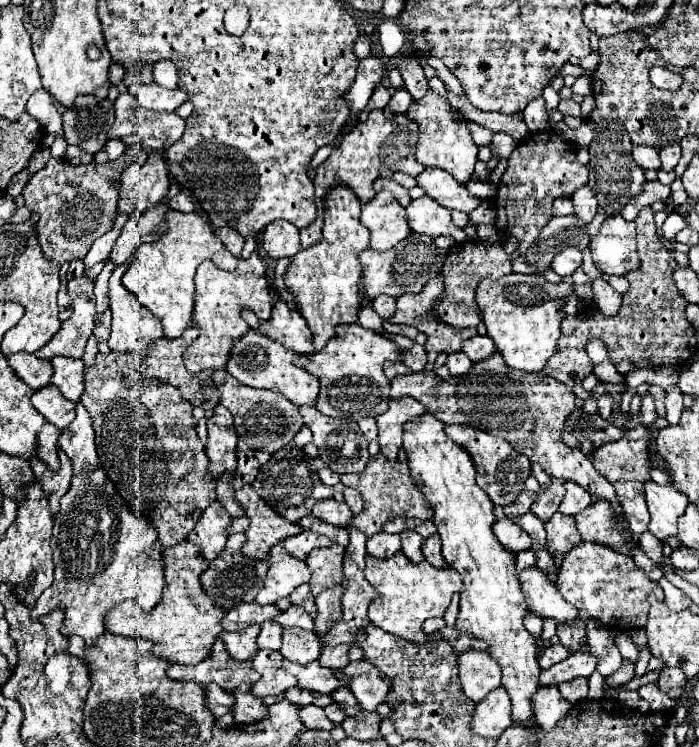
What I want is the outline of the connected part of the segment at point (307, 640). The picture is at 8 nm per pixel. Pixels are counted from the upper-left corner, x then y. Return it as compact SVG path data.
M284 629L282 635L282 649L280 653L294 663L310 663L316 657L320 657L320 641L318 637L314 637L314 631L304 631L304 629Z

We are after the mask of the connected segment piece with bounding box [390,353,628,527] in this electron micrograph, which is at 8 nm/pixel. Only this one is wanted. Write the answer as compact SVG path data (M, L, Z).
M494 353L492 357L474 363L468 373L458 377L440 379L434 371L428 369L422 373L394 377L390 397L400 399L406 395L426 405L428 411L446 425L470 425L474 429L502 437L510 445L534 445L534 457L528 457L532 463L540 463L550 477L570 479L584 487L590 495L610 501L622 525L628 527L628 521L608 479L596 473L592 461L584 457L580 449L570 449L562 441L562 427L566 417L574 411L576 397L572 389L558 379L544 373L520 373L518 369L510 369L504 365L504 357Z

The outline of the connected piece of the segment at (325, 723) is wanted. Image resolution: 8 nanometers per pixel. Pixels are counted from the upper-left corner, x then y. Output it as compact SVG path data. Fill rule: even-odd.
M306 705L300 707L300 719L306 729L324 729L324 731L334 731L336 725L326 717L322 707L316 705Z

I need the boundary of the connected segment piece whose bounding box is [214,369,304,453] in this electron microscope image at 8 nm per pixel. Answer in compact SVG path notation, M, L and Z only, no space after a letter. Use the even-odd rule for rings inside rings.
M214 371L214 383L220 391L220 405L224 405L236 425L238 437L242 437L250 449L254 451L266 451L276 453L280 451L288 441L294 439L294 435L302 429L302 417L298 413L298 407L292 405L286 397L280 393L272 393L266 389L250 389L242 383L238 383L228 371Z

